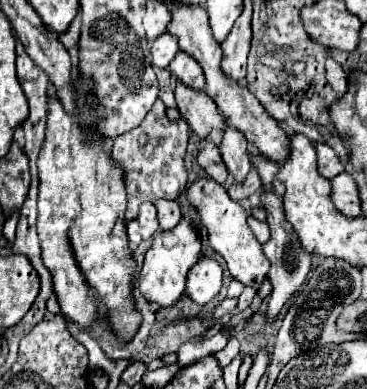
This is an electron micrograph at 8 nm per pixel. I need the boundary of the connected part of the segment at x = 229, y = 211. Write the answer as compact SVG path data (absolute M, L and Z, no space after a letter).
M202 178L202 180L194 182L188 188L188 200L200 212L202 224L208 228L210 246L226 260L226 266L228 266L232 278L236 278L244 286L250 286L258 292L260 284L268 276L270 262L264 258L262 246L260 246L260 242L256 240L256 236L252 234L248 222L246 222L248 216L246 216L244 208L228 196L224 186L218 186L216 182L210 182L210 178Z

